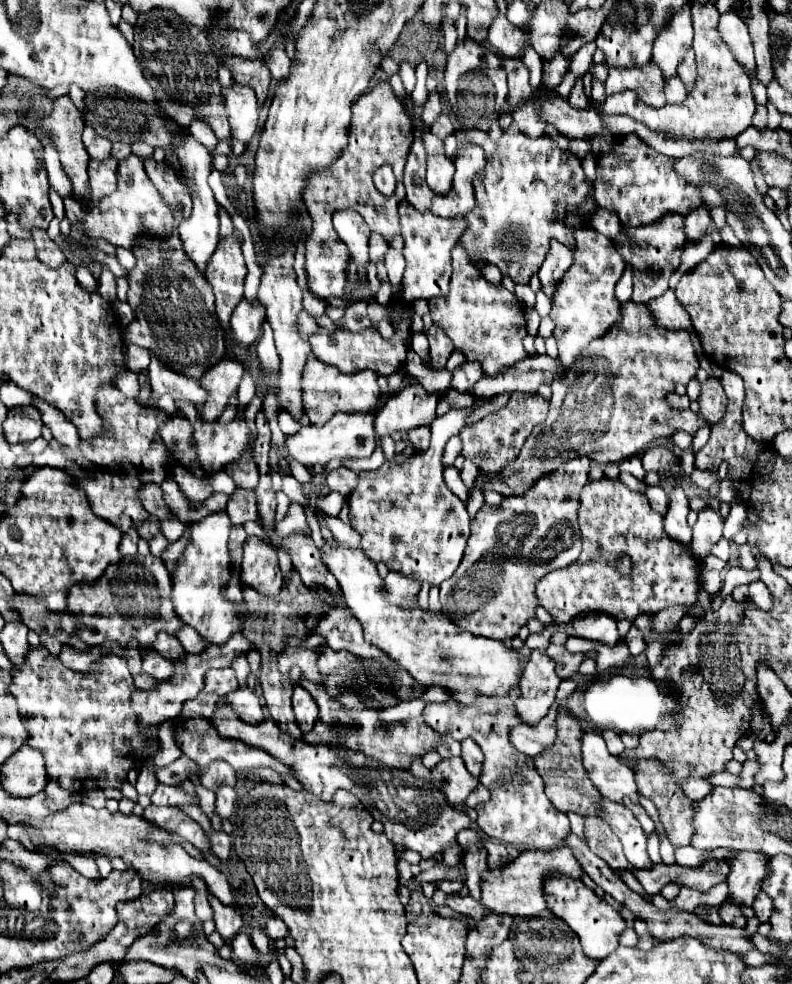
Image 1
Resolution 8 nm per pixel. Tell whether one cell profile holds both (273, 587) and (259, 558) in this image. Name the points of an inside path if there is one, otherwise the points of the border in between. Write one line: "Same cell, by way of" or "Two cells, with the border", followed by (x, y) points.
Same cell, by way of (272, 587)

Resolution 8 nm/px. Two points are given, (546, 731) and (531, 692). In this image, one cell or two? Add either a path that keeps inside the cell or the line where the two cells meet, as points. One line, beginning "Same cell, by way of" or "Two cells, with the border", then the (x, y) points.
Two cells, with the border (520, 722), (529, 725), (536, 725), (549, 712)

